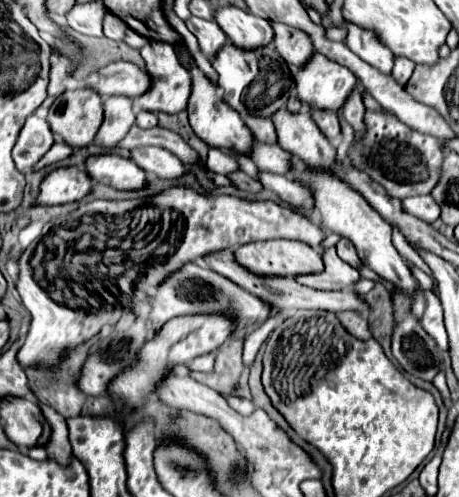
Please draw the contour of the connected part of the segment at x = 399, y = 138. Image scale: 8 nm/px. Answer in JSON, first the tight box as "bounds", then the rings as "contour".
{"bounds":[349,112,443,198],"contour":[[[367,112],[365,114],[367,134],[365,140],[355,144],[353,154],[349,156],[353,166],[367,172],[375,182],[379,182],[389,196],[409,198],[419,194],[431,194],[431,188],[443,176],[443,150],[439,140],[429,134],[419,134],[405,124],[401,124],[393,114]]]}

